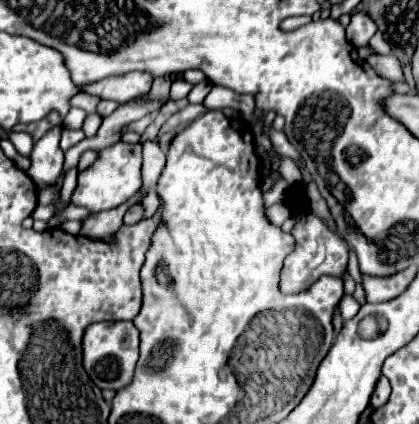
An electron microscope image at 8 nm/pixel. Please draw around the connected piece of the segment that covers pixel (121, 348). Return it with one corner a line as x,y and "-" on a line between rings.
96,322
84,332
84,368
98,388
122,390
132,382
134,366
138,360
140,332
134,322

